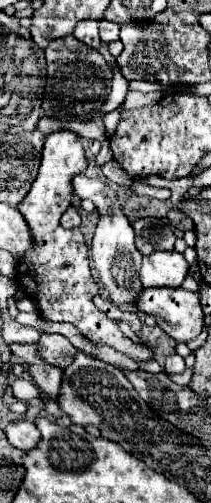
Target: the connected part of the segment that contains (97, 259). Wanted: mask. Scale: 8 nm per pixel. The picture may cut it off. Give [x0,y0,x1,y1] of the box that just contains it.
[74,175,142,307]

